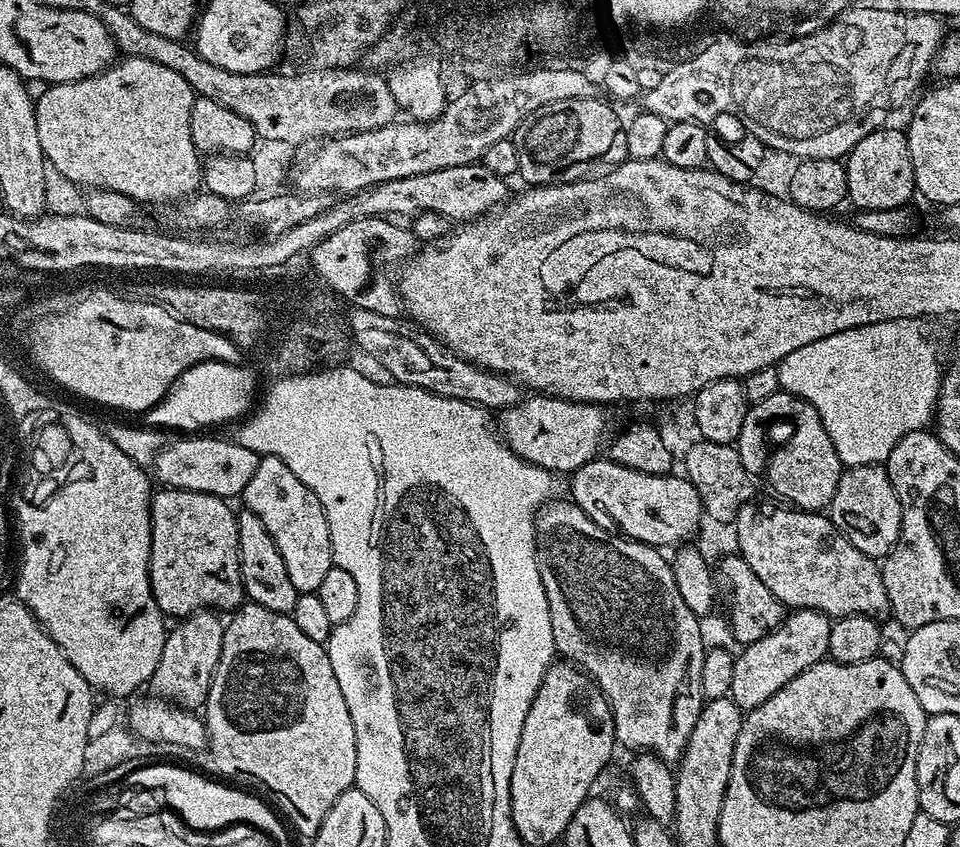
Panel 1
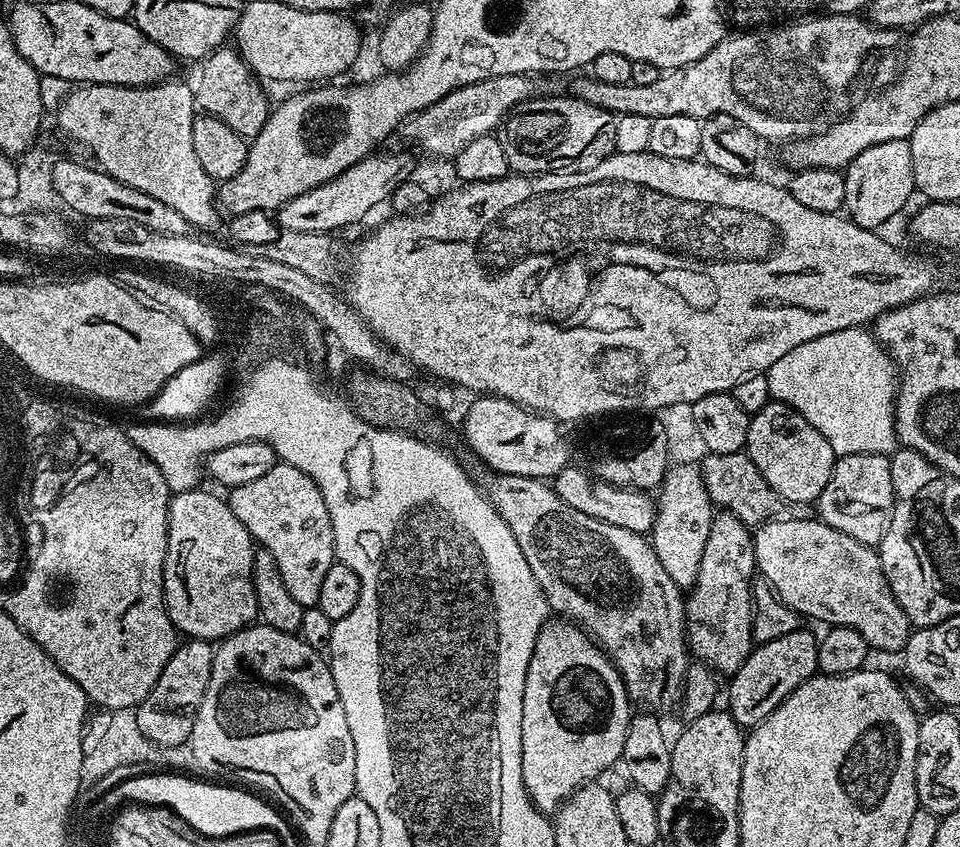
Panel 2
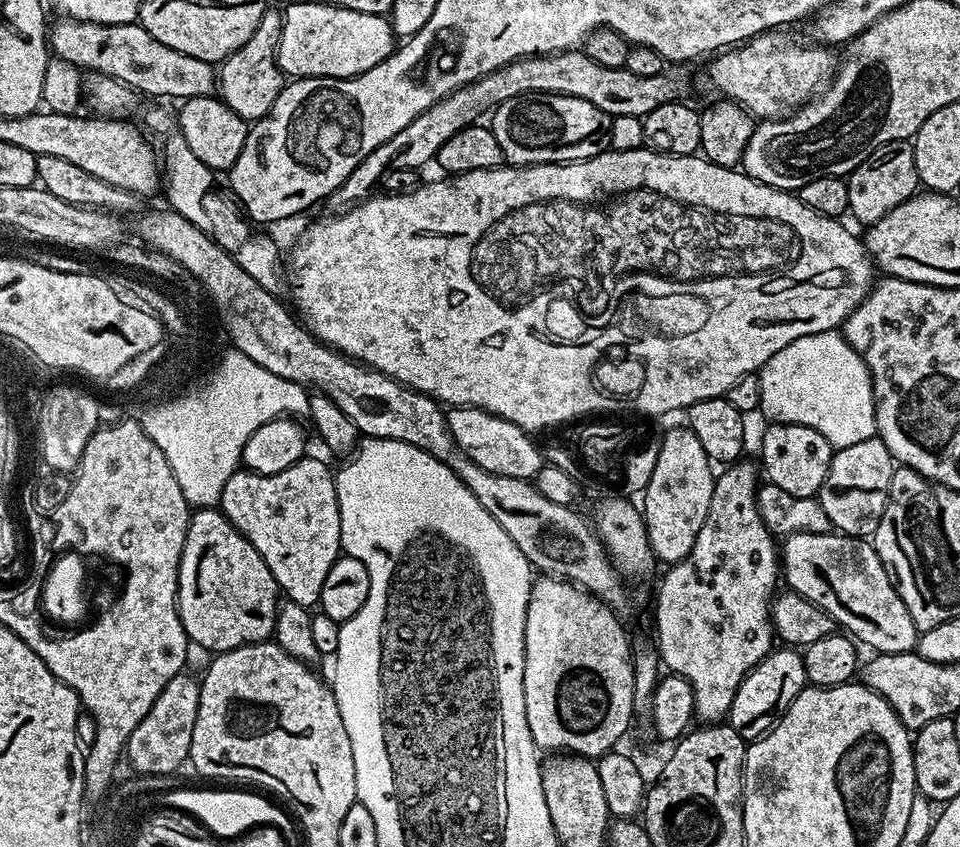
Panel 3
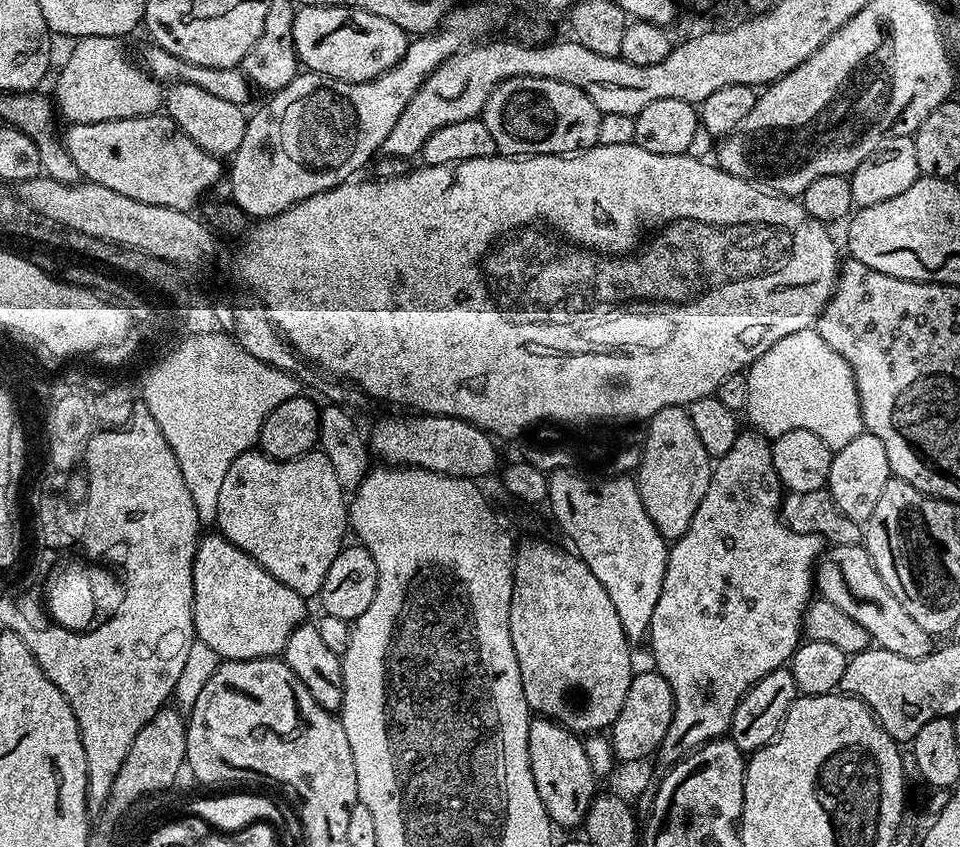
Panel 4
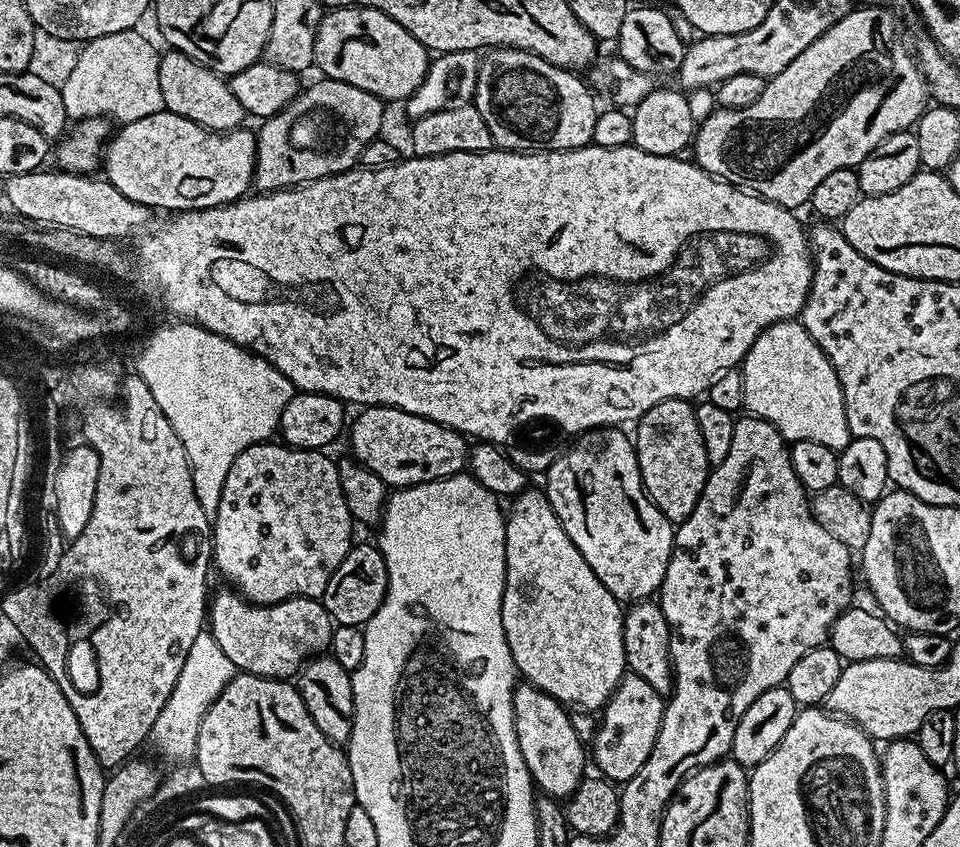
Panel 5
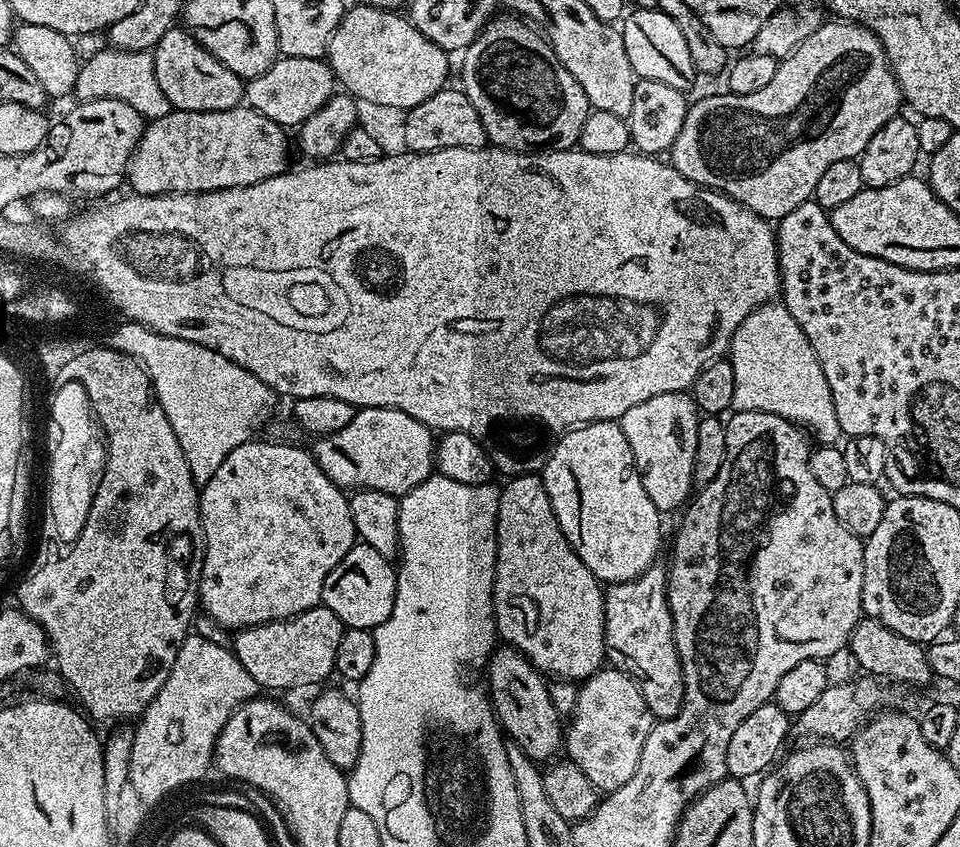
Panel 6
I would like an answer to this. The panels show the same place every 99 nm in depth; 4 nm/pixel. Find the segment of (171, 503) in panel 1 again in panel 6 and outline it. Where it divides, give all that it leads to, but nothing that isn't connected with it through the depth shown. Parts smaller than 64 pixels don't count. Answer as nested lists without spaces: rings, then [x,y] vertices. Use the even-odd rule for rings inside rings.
[[[317,606],[289,620],[271,620],[253,628],[239,629],[230,647],[261,689],[308,688],[311,684],[323,685],[323,680],[335,673],[338,644],[344,631],[344,623],[334,610]]]

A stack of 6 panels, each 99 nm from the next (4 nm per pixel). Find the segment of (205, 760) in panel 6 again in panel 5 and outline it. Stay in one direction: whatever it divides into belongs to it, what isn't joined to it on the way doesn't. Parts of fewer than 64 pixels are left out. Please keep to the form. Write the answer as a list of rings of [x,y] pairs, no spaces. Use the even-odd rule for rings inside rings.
[[[205,630],[194,638],[190,650],[186,654],[186,662],[182,662],[182,674],[178,674],[178,682],[174,682],[174,690],[170,690],[170,698],[166,698],[166,706],[162,706],[162,714],[158,714],[158,722],[154,722],[150,745],[161,756],[161,761],[169,765],[183,765],[196,755],[198,742],[198,726],[202,726],[202,718],[206,710],[222,694],[222,690],[238,675],[238,669],[230,658],[222,651],[222,646],[214,642],[211,631]]]

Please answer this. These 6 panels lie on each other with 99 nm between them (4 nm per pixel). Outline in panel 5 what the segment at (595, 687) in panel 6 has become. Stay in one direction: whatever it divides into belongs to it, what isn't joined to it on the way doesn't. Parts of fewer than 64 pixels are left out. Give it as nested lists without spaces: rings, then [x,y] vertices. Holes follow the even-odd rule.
[[[633,672],[625,675],[616,688],[616,693],[604,705],[596,736],[590,743],[591,759],[592,756],[596,759],[595,771],[603,779],[623,782],[634,778],[634,774],[642,770],[642,762],[646,762],[646,758],[650,758],[650,750],[654,750],[654,742],[662,726],[665,703],[665,697],[654,690],[654,686],[646,682],[646,678],[638,678],[638,674]]]

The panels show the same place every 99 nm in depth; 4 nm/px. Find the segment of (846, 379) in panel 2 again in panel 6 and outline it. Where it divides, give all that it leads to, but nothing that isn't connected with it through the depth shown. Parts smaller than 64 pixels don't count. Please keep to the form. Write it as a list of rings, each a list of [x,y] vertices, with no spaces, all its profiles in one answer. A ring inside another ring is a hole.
[[[783,302],[760,304],[738,326],[732,339],[730,359],[734,366],[734,402],[732,408],[738,412],[769,412],[786,418],[792,424],[798,424],[813,437],[817,436],[820,444],[836,444],[842,433],[838,426],[838,414],[834,414],[834,402],[830,394],[830,382],[822,374],[822,366],[806,338],[802,326],[794,322],[790,310]]]

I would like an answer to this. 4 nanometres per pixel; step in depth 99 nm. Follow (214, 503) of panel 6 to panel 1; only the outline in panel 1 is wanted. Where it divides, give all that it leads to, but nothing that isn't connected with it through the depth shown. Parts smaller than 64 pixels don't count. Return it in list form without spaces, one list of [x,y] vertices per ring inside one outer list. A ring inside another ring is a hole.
[[[261,456],[258,470],[254,470],[254,478],[246,482],[243,500],[243,507],[258,514],[258,518],[262,518],[262,526],[270,530],[270,538],[274,538],[274,546],[278,546],[282,562],[286,562],[286,571],[290,573],[290,582],[294,582],[294,590],[319,593],[322,578],[326,578],[326,573],[334,565],[330,526],[322,510],[322,502],[318,502],[314,490],[298,479],[298,474],[294,474],[286,462],[276,456]]]

